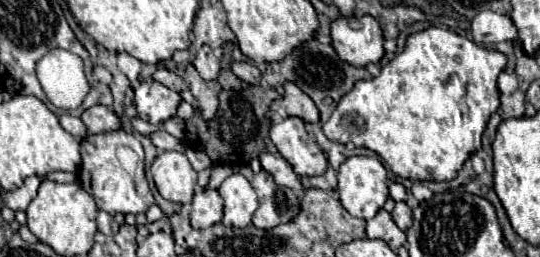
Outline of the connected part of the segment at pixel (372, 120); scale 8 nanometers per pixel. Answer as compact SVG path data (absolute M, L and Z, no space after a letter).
M429 27L409 35L405 49L395 55L377 77L355 83L323 125L323 133L331 141L353 143L355 147L375 151L399 177L411 181L451 181L469 155L479 149L487 121L499 109L497 77L505 65L507 57L503 53L479 47L449 29Z

